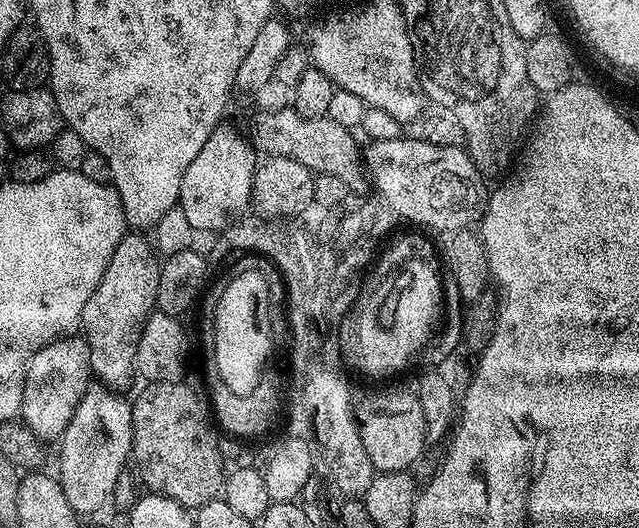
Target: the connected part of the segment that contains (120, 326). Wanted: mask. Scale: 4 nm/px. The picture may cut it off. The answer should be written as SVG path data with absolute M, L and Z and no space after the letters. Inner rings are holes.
M146 236L139 243L129 245L129 257L125 257L125 245L115 247L111 255L119 257L109 259L109 271L101 275L101 283L93 295L89 295L89 303L85 303L85 311L81 322L82 336L87 339L91 352L91 371L100 382L112 387L123 387L135 373L135 352L141 339L141 331L147 318L156 308L157 283L161 257L156 246Z

